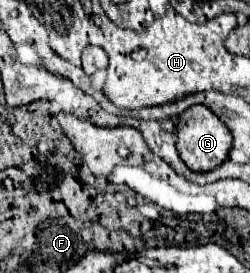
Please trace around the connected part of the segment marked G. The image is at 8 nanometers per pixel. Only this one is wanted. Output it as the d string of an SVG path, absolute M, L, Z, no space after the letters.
M191 106L179 116L177 150L179 150L179 156L187 164L189 170L193 170L193 172L211 172L211 170L219 168L229 158L231 146L233 146L231 130L209 108Z

